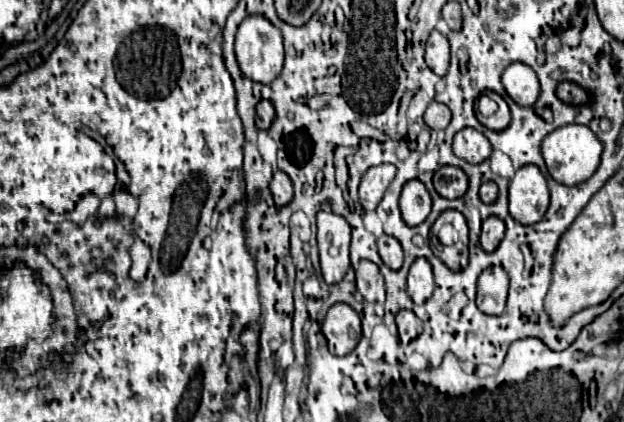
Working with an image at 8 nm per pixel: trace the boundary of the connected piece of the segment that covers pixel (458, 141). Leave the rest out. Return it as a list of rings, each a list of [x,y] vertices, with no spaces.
[[[466,127],[454,135],[454,153],[468,163],[482,163],[490,157],[492,145],[480,131]]]

